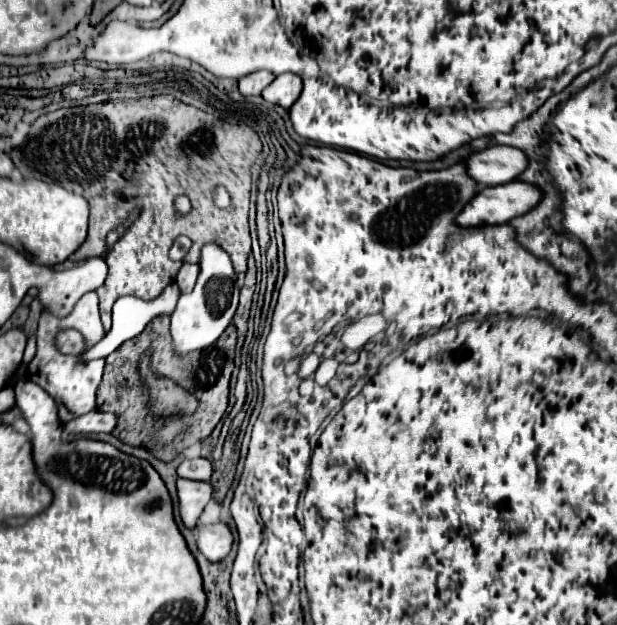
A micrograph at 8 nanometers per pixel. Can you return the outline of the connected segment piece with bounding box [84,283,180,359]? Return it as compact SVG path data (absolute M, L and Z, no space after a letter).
M172 283L164 293L152 301L142 301L133 295L122 296L114 303L112 309L112 329L108 335L92 347L90 353L84 357L108 357L112 351L116 351L124 341L136 337L138 333L144 331L144 327L154 319L156 315L162 313L172 313L178 301L178 285Z

